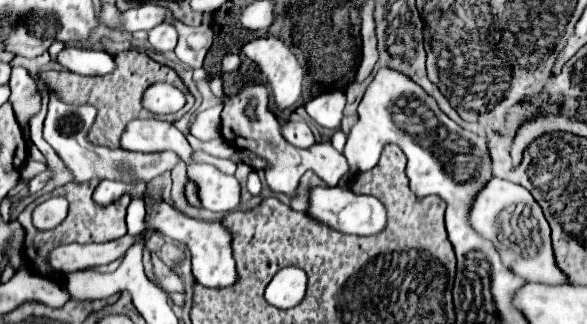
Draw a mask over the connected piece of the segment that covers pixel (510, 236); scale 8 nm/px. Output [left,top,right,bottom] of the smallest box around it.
[467,176,569,284]

